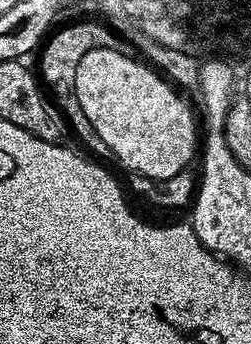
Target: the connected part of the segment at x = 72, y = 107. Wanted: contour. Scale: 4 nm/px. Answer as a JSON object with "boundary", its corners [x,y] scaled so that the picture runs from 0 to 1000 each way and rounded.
{"boundary":[[[327,55],[343,58],[311,58],[299,70],[263,70],[247,84],[235,78],[195,96],[191,113],[159,140],[159,154],[167,151],[159,233],[191,259],[195,276],[211,282],[231,311],[243,314],[291,392],[299,384],[382,451],[422,459],[438,453],[430,424],[390,398],[382,378],[367,378],[367,355],[351,355],[351,343],[335,343],[335,320],[319,320],[319,297],[303,285],[303,192],[319,192],[319,180],[335,172],[335,157],[351,157],[351,145],[458,137],[474,125],[466,116],[478,105],[450,78],[426,76],[386,55]]]}

